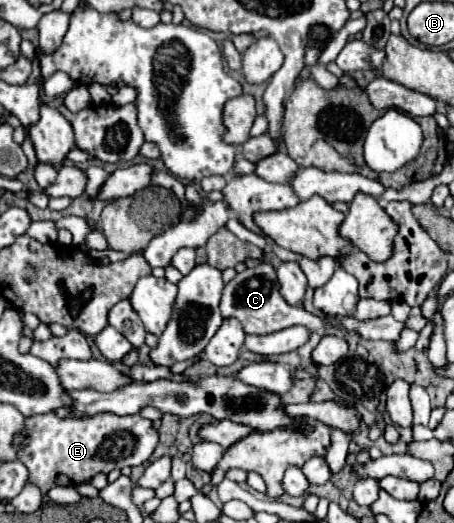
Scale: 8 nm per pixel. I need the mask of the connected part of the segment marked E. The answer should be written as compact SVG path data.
M45 413L25 419L25 431L29 435L29 445L21 449L19 461L29 469L29 483L35 483L43 491L47 501L47 491L55 485L69 487L91 479L97 473L111 473L113 469L137 467L145 463L159 443L159 431L149 419L139 415L83 415L83 417L59 417L57 413Z

